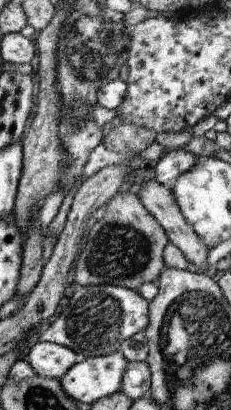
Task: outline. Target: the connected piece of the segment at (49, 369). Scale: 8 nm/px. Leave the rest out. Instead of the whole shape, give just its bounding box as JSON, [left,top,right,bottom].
[26,341,76,378]

